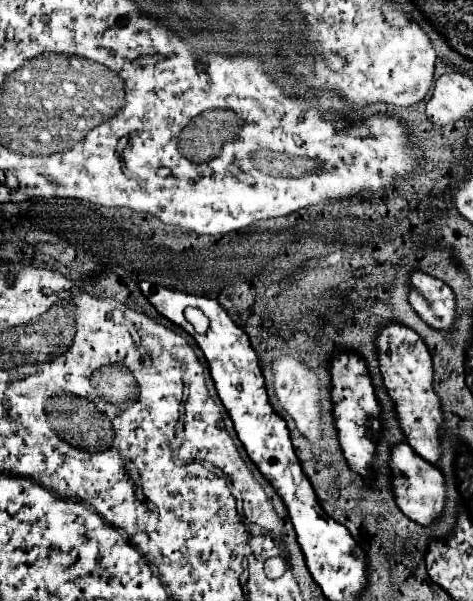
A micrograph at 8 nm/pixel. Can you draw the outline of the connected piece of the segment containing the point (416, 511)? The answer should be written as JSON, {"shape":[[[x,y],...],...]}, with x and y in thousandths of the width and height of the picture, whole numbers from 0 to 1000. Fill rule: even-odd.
{"shape":[[[856,737],[831,744],[822,774],[831,780],[831,824],[835,824],[835,834],[839,834],[844,847],[865,864],[873,864],[877,870],[886,870],[894,877],[911,877],[915,870],[924,870],[924,864],[937,857],[941,840],[945,840],[941,837],[945,814],[941,814],[937,787],[924,777],[911,777],[911,770],[903,770],[894,760],[886,760]]]}

